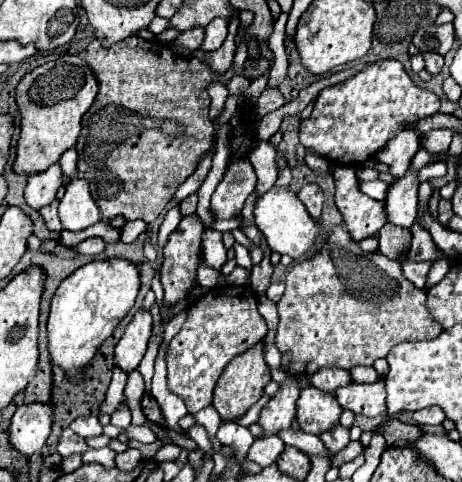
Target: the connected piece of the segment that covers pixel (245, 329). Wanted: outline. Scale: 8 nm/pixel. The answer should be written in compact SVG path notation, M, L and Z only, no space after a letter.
M210 290L198 302L194 302L188 310L188 320L182 330L172 338L168 350L168 388L176 396L180 396L188 408L188 414L196 414L212 402L212 390L222 374L224 366L248 350L256 342L260 342L266 332L266 320L258 312L258 300L250 292L250 304L244 298L244 290L230 290L226 294Z

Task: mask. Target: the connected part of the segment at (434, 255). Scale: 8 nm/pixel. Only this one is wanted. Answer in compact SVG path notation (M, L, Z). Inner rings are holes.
M414 222L410 230L412 230L414 238L412 238L412 246L410 246L408 254L406 254L406 260L410 260L410 262L426 262L426 260L442 258L442 252L434 246L432 236L418 222Z

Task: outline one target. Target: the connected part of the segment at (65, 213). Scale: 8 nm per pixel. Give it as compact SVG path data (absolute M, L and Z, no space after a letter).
M72 180L66 186L66 194L60 200L60 222L64 230L86 230L88 226L96 224L100 220L100 208L96 206L96 200L90 194L86 180Z

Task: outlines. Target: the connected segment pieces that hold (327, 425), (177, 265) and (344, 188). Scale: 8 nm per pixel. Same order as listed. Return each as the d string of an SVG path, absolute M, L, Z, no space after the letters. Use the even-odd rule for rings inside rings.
M314 386L304 388L296 402L298 414L296 420L300 428L308 434L322 434L328 432L332 426L340 422L342 406L336 402L332 394L316 390Z
M196 214L184 216L178 228L170 234L168 244L164 248L164 266L162 266L162 286L164 286L164 304L166 306L176 306L182 298L188 296L192 288L198 286L196 282L196 270L202 262L202 234L204 234L204 224Z
M336 166L336 206L344 218L350 236L360 242L368 236L376 236L386 224L384 202L374 200L360 192L352 166Z

